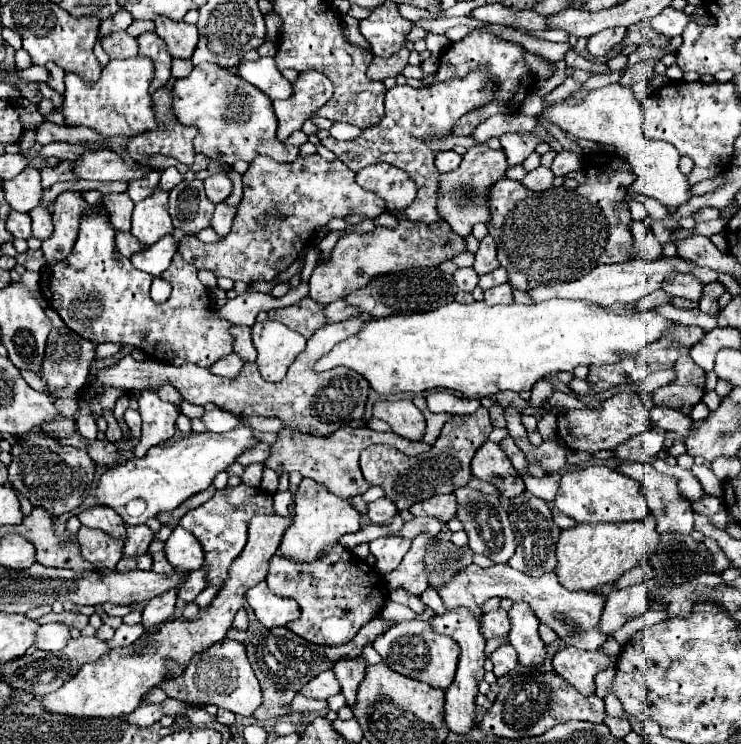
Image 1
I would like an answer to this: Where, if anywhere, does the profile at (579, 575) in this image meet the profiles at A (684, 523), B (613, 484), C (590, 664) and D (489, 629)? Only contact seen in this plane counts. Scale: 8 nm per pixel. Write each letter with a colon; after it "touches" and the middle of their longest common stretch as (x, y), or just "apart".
A: touches (654, 523)
B: touches (614, 522)
C: apart
D: apart

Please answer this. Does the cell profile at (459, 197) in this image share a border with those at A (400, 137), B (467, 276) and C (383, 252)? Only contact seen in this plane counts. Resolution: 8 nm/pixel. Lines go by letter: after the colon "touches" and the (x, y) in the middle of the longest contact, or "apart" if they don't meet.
A: touches (436, 200)
B: apart
C: touches (451, 228)

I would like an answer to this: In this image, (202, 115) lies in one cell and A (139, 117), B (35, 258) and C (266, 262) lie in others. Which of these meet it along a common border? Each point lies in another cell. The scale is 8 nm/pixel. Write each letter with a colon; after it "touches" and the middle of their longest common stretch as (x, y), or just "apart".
A: apart
B: apart
C: touches (273, 158)

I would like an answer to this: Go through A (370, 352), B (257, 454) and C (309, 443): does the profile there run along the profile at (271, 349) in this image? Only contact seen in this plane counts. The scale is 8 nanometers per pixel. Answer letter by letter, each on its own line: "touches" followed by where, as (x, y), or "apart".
A: apart
B: apart
C: apart

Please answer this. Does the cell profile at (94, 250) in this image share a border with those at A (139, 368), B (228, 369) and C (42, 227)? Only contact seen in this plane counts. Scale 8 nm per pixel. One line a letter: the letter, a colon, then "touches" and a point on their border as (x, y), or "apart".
A: touches (176, 365)
B: touches (220, 359)
C: apart

